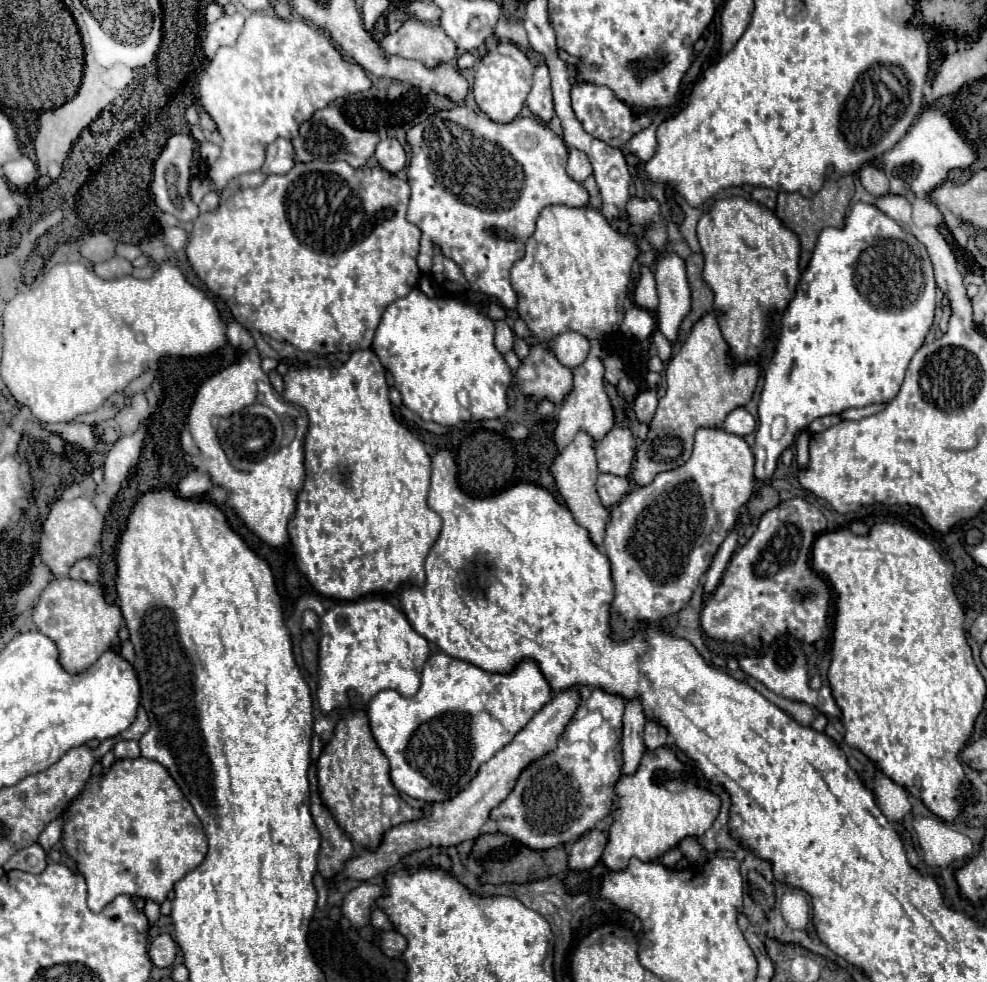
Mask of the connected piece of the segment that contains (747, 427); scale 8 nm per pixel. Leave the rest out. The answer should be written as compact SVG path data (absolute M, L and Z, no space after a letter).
M734 408L726 416L726 422L724 422L724 430L732 432L732 434L740 434L740 436L754 432L754 428L756 428L756 420L746 408Z

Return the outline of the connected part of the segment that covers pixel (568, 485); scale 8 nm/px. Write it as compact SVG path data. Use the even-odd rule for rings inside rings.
M580 432L574 442L570 446L566 446L566 450L562 454L556 456L554 464L552 464L552 476L556 480L556 486L562 494L562 498L566 500L568 510L572 512L574 520L588 530L588 536L592 540L594 546L602 544L604 538L604 528L608 524L608 510L600 504L600 500L596 500L596 478L598 478L598 466L596 466L596 454L594 454L594 442L588 434Z

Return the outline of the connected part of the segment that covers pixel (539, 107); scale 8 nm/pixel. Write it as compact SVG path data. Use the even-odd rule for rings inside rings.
M540 64L534 70L534 82L532 82L532 90L528 94L526 106L532 110L532 114L544 122L550 122L554 116L554 108L552 108L552 92L550 92L550 74L548 74L548 66Z

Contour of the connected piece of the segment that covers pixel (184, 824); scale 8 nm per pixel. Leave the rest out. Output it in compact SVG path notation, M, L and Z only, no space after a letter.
M148 758L116 760L108 774L88 780L82 794L66 808L64 814L64 846L86 878L88 906L92 912L100 912L118 894L138 896L144 900L150 898L162 904L168 892L174 888L174 882L184 878L186 872L194 870L204 860L208 850L204 828L194 814L192 804L188 804L168 770Z

